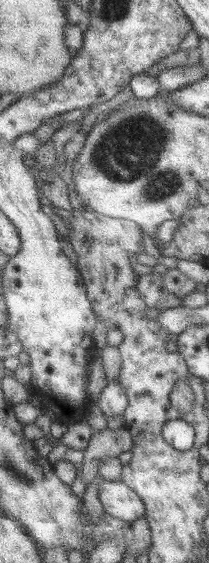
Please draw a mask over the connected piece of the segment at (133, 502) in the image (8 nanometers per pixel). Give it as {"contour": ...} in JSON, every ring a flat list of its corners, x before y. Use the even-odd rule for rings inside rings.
{"contour":[[122,480,102,481,100,495,107,515,118,517,130,524,147,515,145,501]]}

